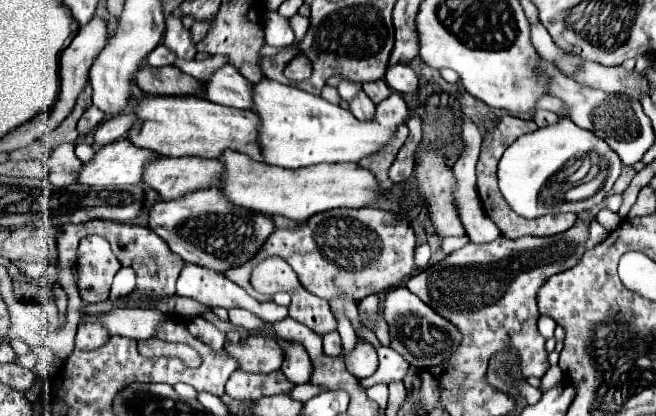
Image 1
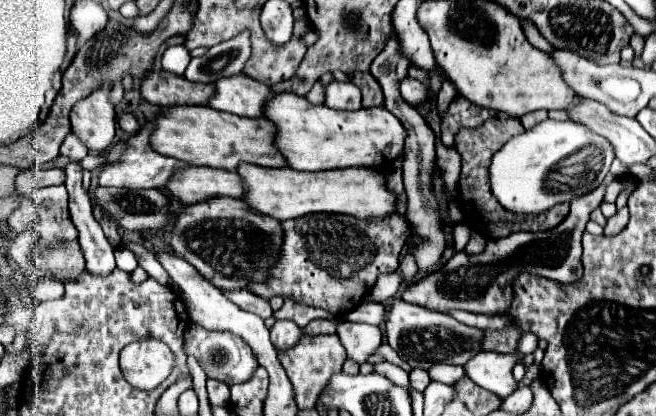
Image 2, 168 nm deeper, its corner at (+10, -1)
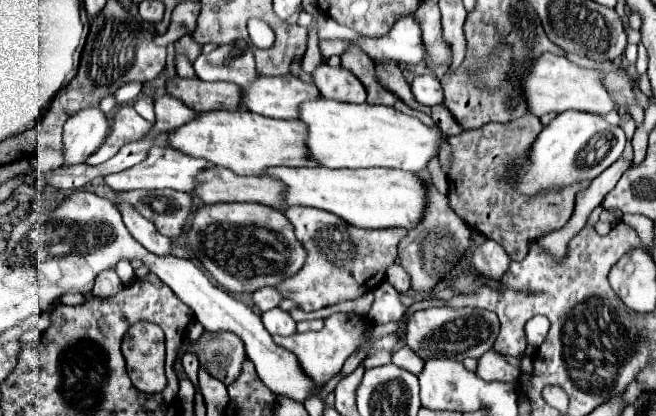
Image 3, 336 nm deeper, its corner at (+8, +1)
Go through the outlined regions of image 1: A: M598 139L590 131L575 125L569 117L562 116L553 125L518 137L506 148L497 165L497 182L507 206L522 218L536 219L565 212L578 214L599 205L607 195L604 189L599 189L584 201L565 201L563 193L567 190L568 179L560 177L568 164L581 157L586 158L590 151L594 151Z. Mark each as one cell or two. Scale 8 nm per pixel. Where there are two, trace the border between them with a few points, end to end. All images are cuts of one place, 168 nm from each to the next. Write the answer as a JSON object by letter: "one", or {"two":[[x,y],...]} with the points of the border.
{"A":"one"}

